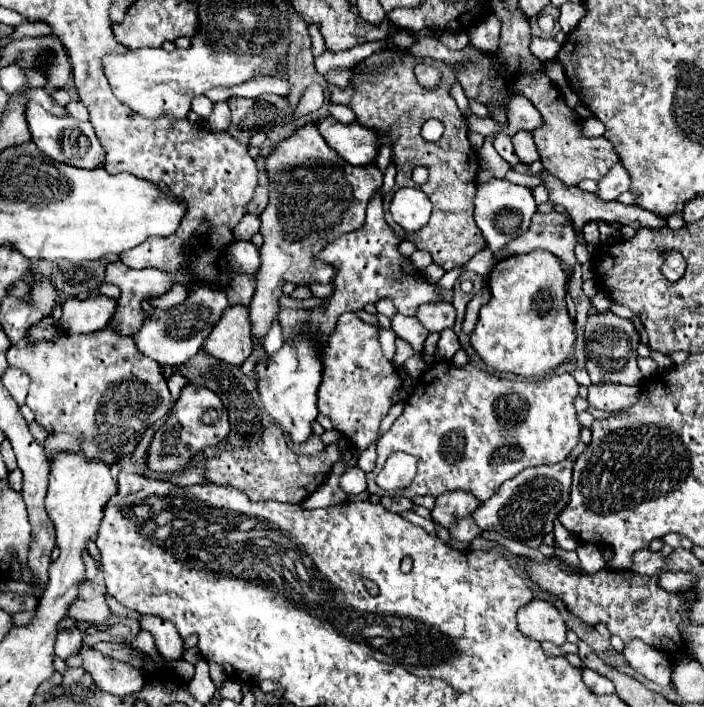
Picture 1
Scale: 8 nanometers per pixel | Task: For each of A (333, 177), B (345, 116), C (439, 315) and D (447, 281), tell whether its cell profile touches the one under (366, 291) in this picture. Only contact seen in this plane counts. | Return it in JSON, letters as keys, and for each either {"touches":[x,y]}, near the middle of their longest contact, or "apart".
{"A":{"touches":[342,235]},"B":"apart","C":{"touches":[430,301]},"D":{"touches":[441,291]}}

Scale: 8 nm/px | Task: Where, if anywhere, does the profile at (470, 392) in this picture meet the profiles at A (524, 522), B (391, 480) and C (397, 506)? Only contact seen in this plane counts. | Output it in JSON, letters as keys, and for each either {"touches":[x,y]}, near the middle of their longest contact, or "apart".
{"A":{"touches":[519,473]},"B":{"touches":[384,465]},"C":{"touches":[397,496]}}

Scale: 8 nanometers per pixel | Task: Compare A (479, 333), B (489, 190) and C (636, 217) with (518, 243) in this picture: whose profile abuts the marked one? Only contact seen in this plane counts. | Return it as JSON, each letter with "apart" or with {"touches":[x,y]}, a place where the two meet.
{"A":{"touches":[533,250]},"B":{"touches":[522,233]},"C":{"touches":[571,221]}}

